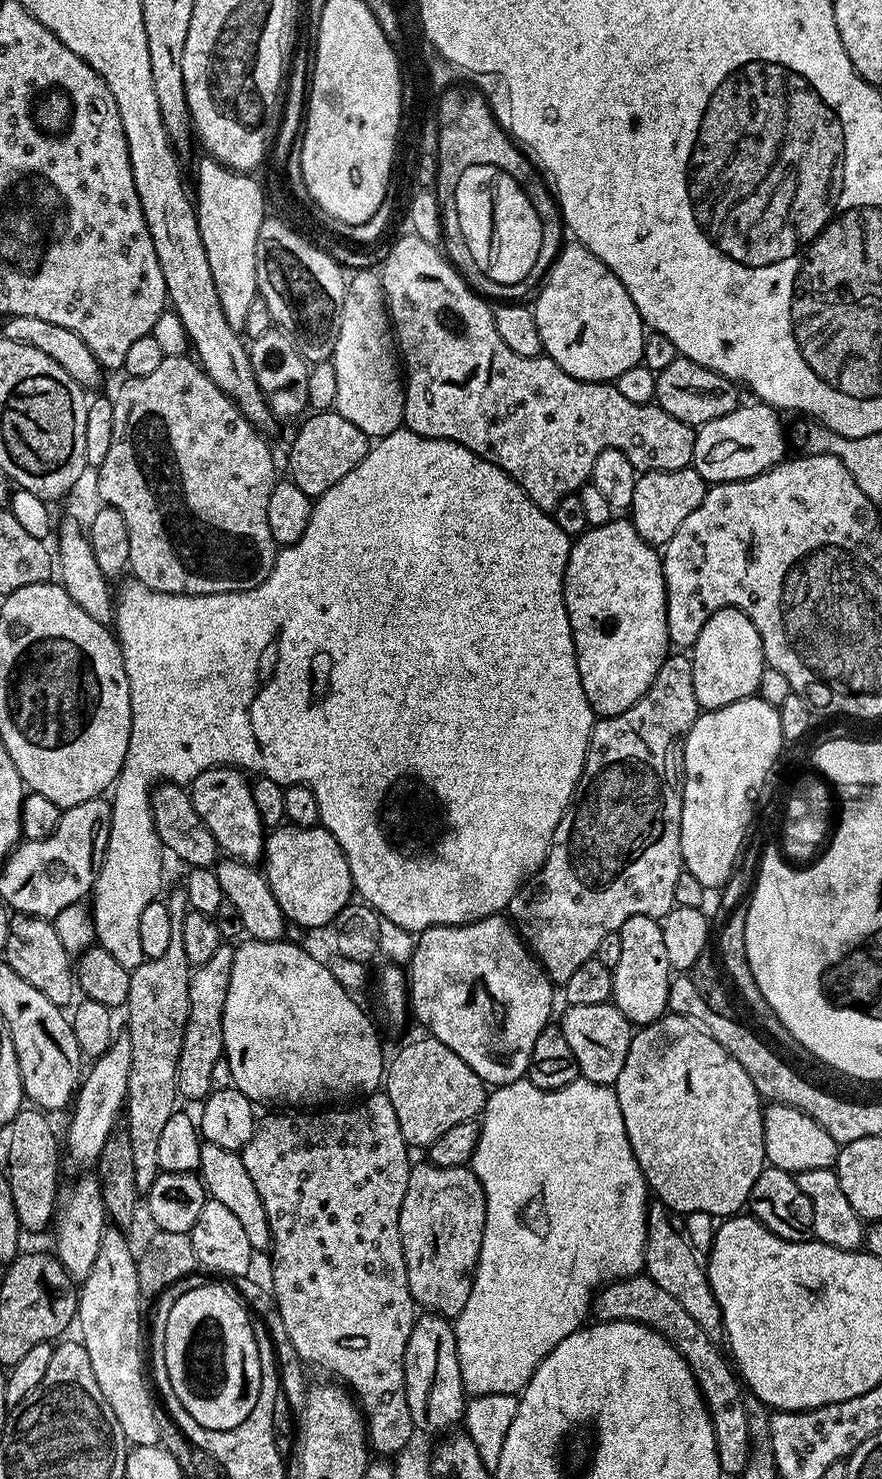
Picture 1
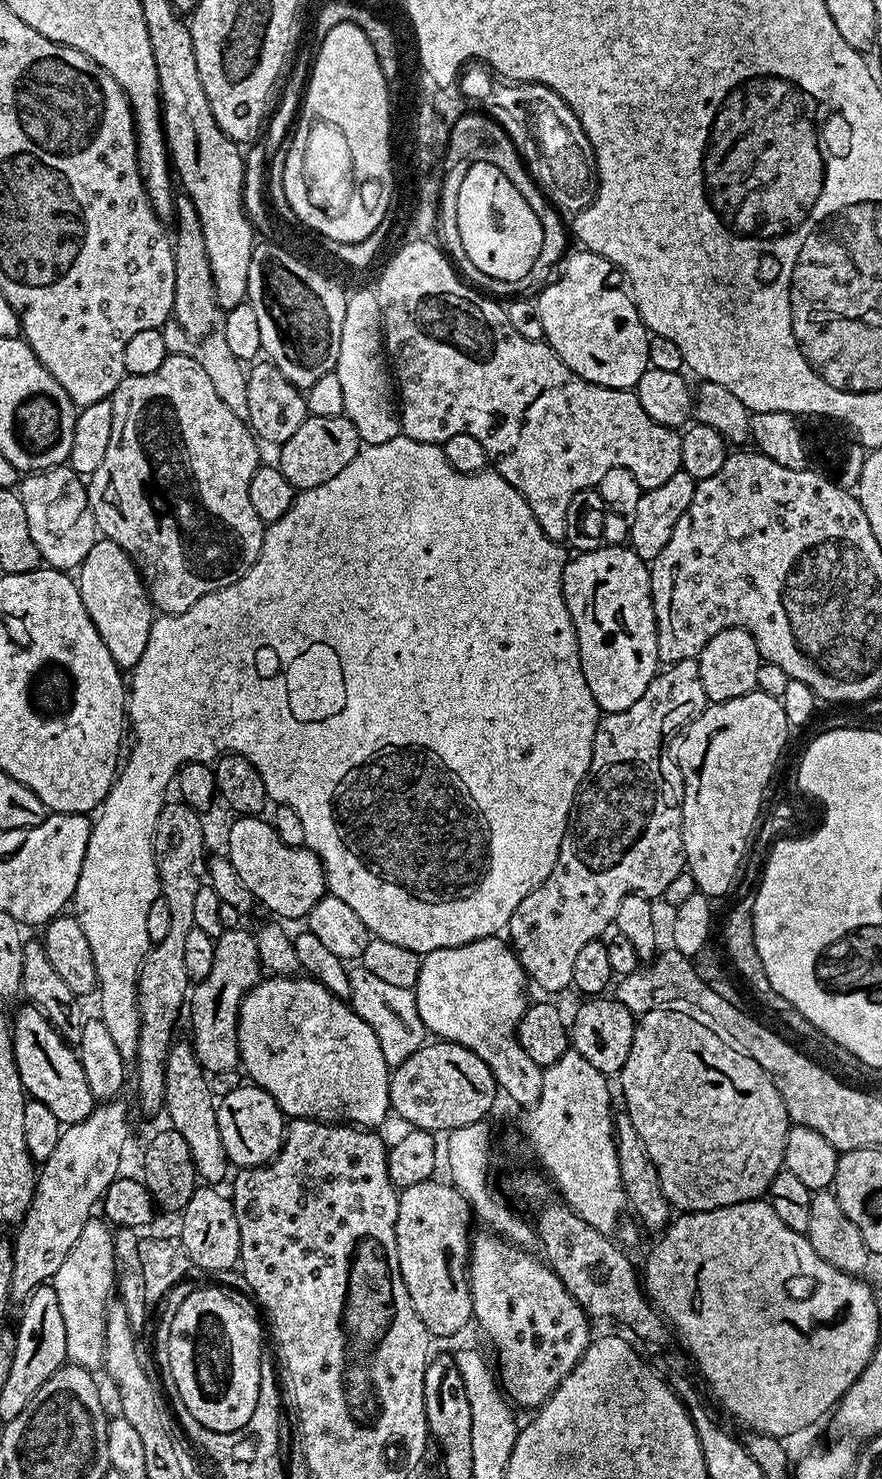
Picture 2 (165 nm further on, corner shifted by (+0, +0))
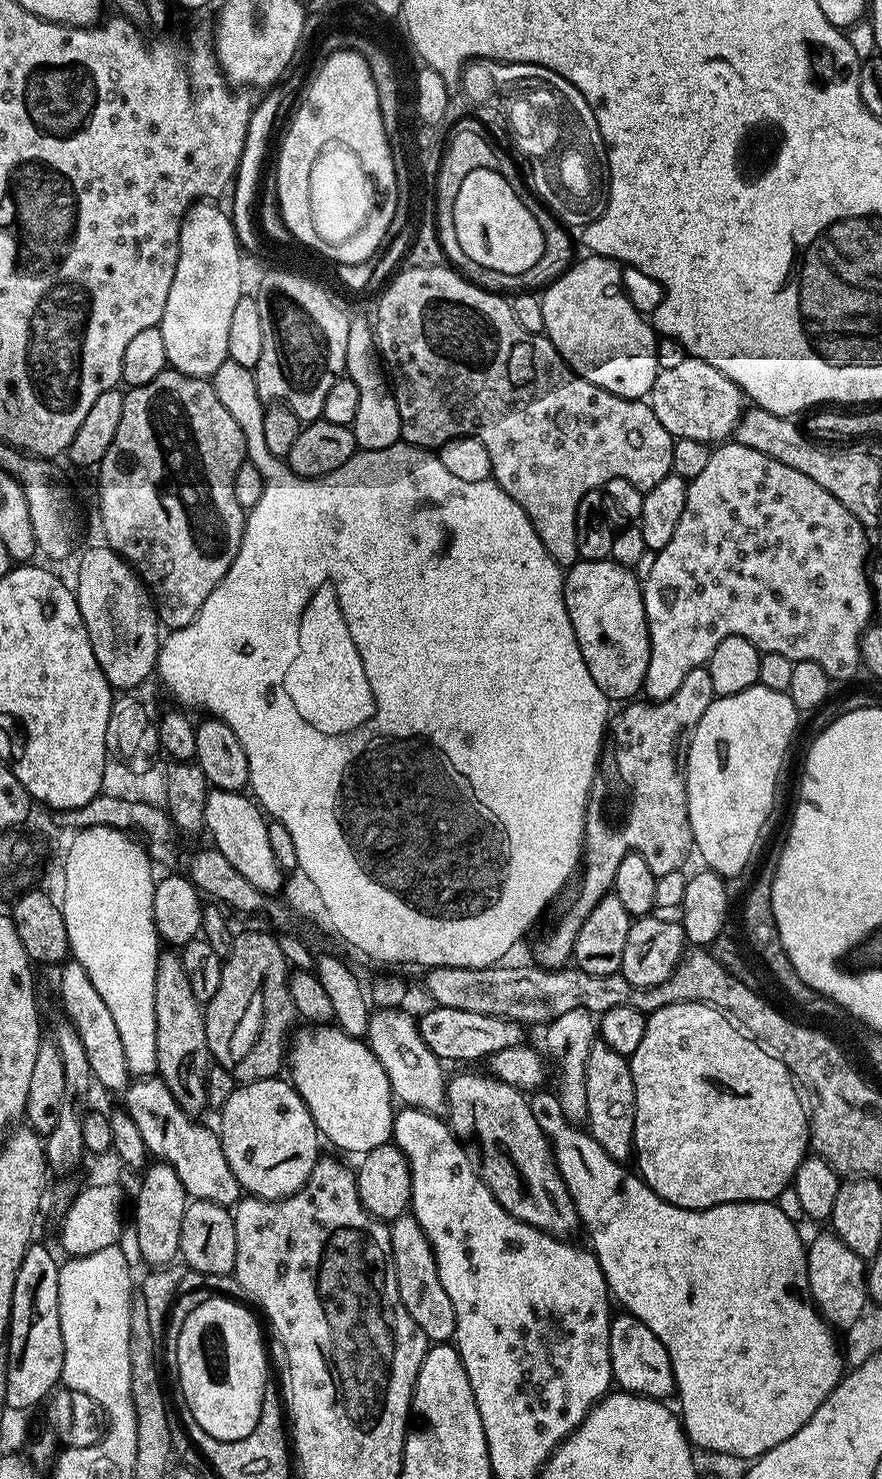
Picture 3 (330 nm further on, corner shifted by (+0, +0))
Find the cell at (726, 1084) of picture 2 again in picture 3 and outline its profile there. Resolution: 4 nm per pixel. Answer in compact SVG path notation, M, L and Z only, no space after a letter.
M685 1002L666 1006L662 1010L651 1013L646 1019L646 1034L642 1034L642 1043L638 1046L638 1050L634 1050L630 1063L636 1095L636 1121L632 1143L634 1164L638 1169L640 1179L650 1186L650 1190L654 1190L654 1194L658 1194L658 1198L679 1208L703 1210L704 1208L716 1208L719 1204L741 1204L747 1200L772 1202L779 1197L780 1191L791 1185L798 1166L810 1148L808 1116L804 1113L804 1107L800 1101L800 1090L796 1087L796 1082L792 1079L787 1066L773 1052L769 1052L763 1044L741 1031L720 1009L713 1008L710 1004Z

